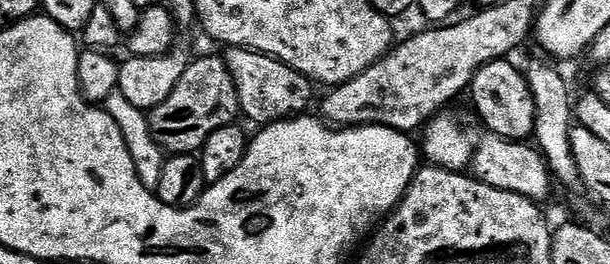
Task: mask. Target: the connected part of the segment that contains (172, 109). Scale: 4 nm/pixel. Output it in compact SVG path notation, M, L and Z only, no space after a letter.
M198 55L193 63L187 66L187 71L183 74L183 78L179 78L179 82L175 85L175 90L171 90L170 96L164 102L159 102L159 106L155 106L152 112L148 113L149 129L155 142L169 154L200 153L207 138L211 138L211 134L215 134L215 130L234 123L240 116L239 94L235 94L235 82L231 78L231 70L227 70L224 59L220 55Z

